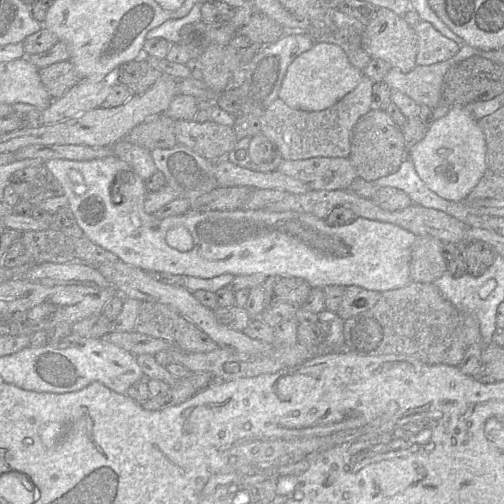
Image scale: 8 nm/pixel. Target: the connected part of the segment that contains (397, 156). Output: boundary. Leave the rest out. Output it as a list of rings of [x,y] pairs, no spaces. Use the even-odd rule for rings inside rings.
[[[371,108],[362,116],[351,132],[349,160],[357,176],[367,182],[395,173],[407,157],[402,131],[389,118],[385,110]]]

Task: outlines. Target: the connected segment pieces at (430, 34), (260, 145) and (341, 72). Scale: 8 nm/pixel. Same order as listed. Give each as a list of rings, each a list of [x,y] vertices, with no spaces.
[[[421,20],[413,29],[418,40],[416,55],[418,66],[446,61],[459,51],[460,47],[455,42],[443,36],[429,22]]]
[[[262,133],[238,140],[225,158],[240,167],[263,173],[276,171],[283,161],[277,147]]]
[[[325,42],[314,43],[310,50],[297,56],[288,66],[279,90],[279,98],[292,109],[307,112],[322,111],[332,107],[355,89],[363,76],[363,72],[349,62],[341,47]]]

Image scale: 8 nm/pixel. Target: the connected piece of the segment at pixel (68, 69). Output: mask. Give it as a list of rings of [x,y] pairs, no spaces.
[[[70,60],[57,62],[39,70],[39,76],[53,100],[62,97],[81,80]]]

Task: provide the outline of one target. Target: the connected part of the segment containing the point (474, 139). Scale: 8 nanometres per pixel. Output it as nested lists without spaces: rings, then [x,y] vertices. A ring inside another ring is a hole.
[[[451,106],[445,116],[428,124],[425,137],[408,150],[408,158],[431,191],[449,201],[465,201],[487,171],[485,135],[462,106]]]

